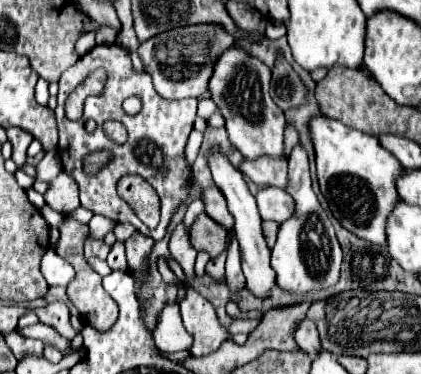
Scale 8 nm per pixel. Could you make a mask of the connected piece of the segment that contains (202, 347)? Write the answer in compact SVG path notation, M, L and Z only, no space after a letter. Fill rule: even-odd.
M187 289L187 297L181 301L179 307L183 315L183 325L193 337L193 345L189 347L189 353L193 357L203 357L217 351L227 339L235 343L247 339L245 333L231 335L229 331L223 331L223 325L219 323L213 305L193 289Z

